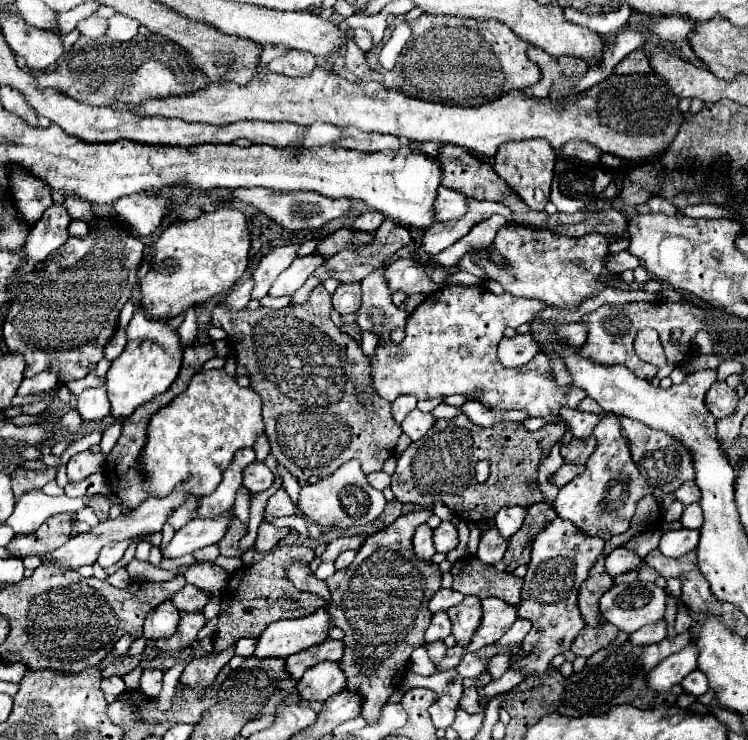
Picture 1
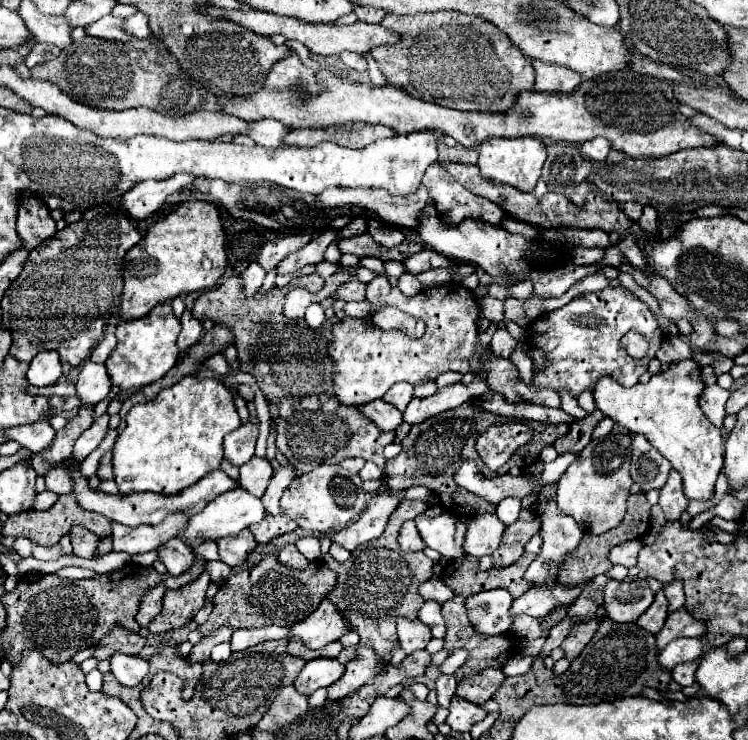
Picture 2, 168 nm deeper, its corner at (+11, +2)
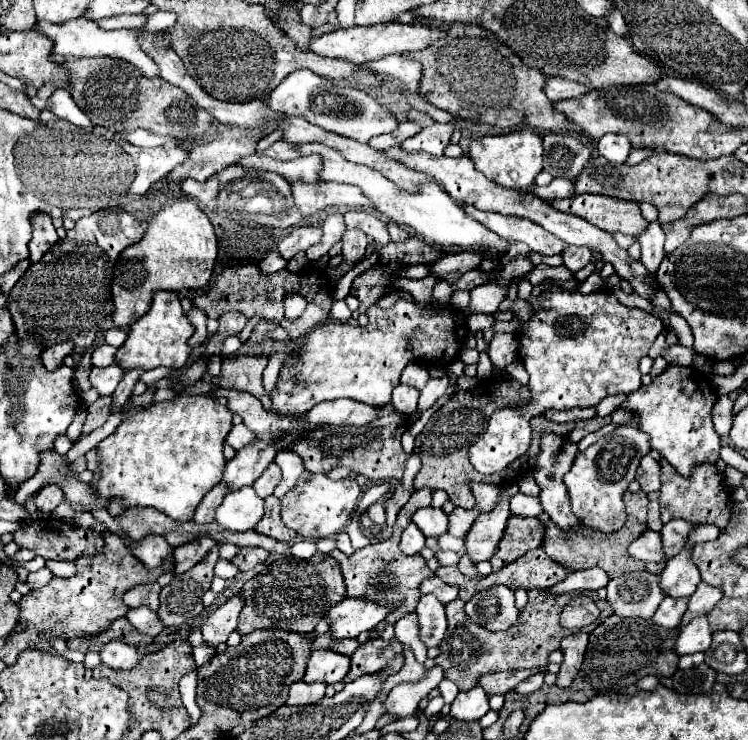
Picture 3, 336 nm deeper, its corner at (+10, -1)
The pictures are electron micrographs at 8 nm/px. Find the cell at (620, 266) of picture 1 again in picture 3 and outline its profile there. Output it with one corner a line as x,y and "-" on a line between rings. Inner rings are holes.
565,247
563,249
563,265
569,269
569,271
577,271
581,267
585,267
589,261
591,261
591,251
587,247

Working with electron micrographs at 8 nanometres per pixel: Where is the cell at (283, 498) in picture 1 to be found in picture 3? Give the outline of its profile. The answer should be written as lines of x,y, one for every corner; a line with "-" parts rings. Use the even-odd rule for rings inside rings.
281,451
277,457
275,457
275,463
281,467
281,471
283,471
283,479
281,479
281,483
277,485
277,489
275,489
275,497
277,499
283,499
283,495
289,491
289,489
293,489
293,485
297,483
297,479
301,477
301,473
305,471
305,467
303,467
303,459
297,455
297,453
293,453
293,451

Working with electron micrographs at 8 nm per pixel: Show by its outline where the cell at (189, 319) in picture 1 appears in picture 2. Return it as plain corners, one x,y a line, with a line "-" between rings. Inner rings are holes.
184,310
182,318
180,318
182,330
178,334
178,350
186,352
192,344
196,344
196,340
200,340
202,336
202,324
192,316
190,310

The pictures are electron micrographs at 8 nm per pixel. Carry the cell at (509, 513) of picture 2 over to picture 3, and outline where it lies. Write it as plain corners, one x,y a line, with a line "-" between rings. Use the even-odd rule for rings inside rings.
515,493
511,497
511,515
521,515
521,517
537,517
543,513
541,501
537,497
525,495
525,493

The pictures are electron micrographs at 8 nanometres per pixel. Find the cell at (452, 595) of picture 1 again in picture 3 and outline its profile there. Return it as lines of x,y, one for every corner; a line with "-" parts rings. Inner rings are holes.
433,577
433,579
423,581
423,583
421,583
421,587
419,587
419,591
421,591
421,595
433,593
433,595
443,603
443,605
451,603
453,599
457,599
457,593
459,593
459,589
457,589
457,587
443,583
439,577

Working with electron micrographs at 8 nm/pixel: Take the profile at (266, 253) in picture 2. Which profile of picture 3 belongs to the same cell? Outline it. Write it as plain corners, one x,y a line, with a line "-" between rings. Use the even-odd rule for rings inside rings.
299,227
293,229
285,239
279,241
279,251
285,259
295,257
301,251
307,251
313,243
317,243
321,239
323,231
321,227

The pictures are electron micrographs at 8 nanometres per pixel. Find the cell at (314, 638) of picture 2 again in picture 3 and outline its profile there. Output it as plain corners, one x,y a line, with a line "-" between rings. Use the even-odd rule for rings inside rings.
347,597
339,605
331,607
325,617
329,619
331,633
337,639
345,639
357,637
359,633
377,627
389,615
389,611
393,611
393,607
397,605
379,605
371,599

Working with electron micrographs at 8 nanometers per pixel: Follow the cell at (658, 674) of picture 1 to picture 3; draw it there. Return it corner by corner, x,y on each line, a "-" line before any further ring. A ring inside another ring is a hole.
707,617
691,619
679,633
677,639
677,655
691,655
697,651
707,651
711,645
711,629

